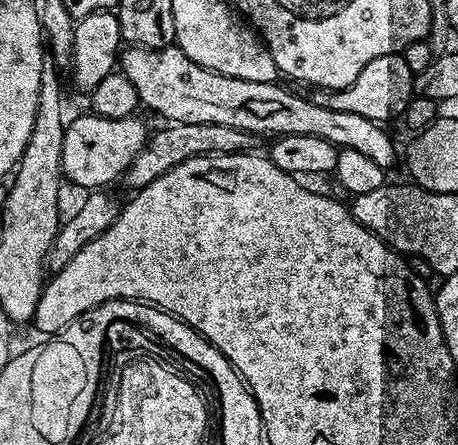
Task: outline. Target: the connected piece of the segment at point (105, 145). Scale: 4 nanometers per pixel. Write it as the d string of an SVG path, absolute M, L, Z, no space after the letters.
M85 112L80 114L76 119L69 121L64 127L64 139L62 140L62 168L64 174L76 186L85 186L85 191L91 192L97 188L111 187L111 182L119 179L130 164L130 160L134 160L134 156L138 156L138 152L148 141L150 130L144 127L144 122L140 116L131 118L107 118L101 114L93 114Z

